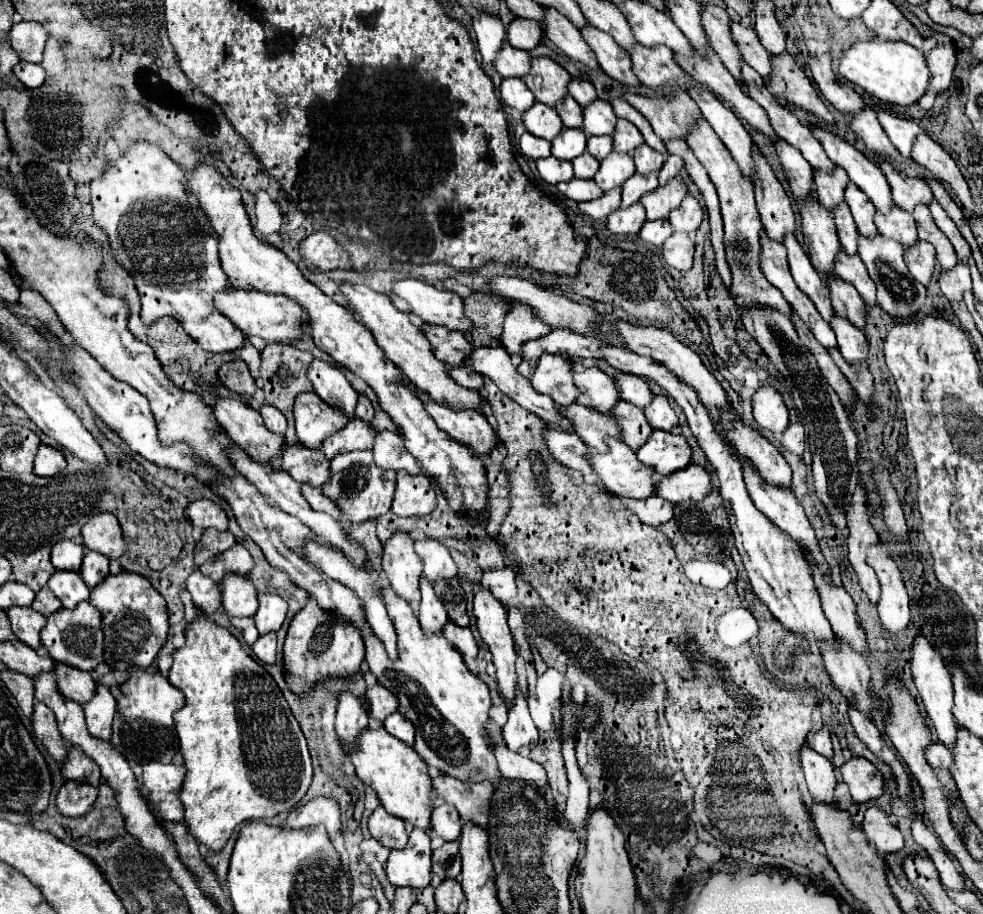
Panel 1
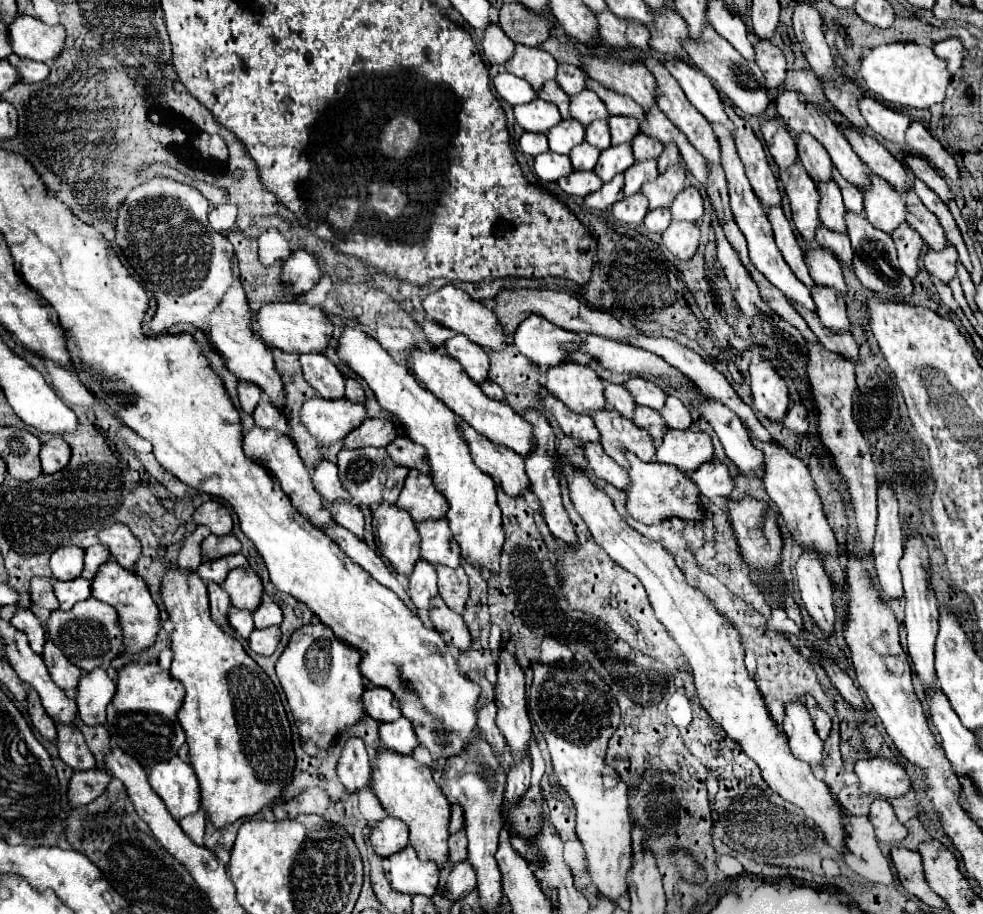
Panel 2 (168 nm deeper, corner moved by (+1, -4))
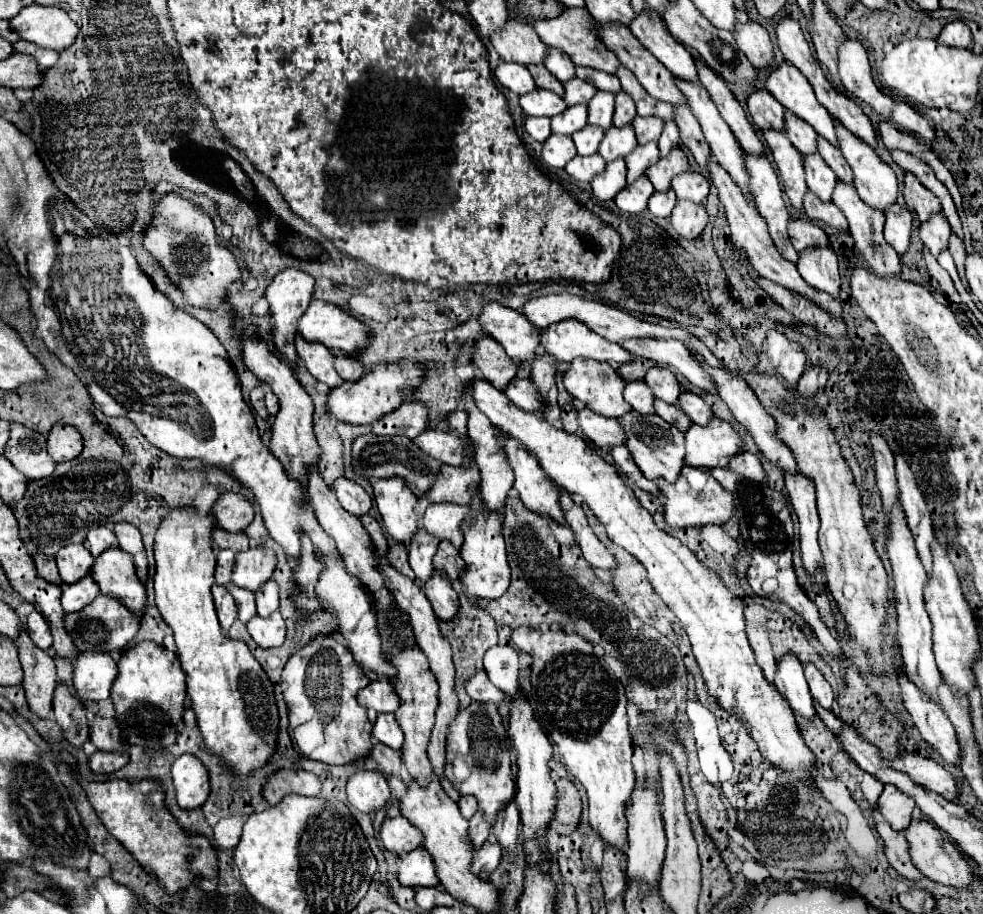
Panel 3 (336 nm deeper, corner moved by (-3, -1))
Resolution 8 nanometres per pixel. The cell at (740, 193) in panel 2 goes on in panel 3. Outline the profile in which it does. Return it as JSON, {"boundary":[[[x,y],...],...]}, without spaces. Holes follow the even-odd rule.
{"boundary":[[[673,77],[673,81],[675,81],[675,87],[683,93],[683,97],[685,97],[685,101],[687,101],[689,109],[693,111],[693,115],[697,117],[697,121],[699,121],[699,125],[701,125],[701,129],[703,129],[703,135],[705,135],[705,139],[707,139],[707,143],[709,143],[711,153],[715,155],[715,159],[719,161],[719,165],[721,165],[723,169],[727,169],[727,171],[731,173],[733,181],[745,191],[745,197],[749,197],[749,199],[753,201],[751,191],[749,191],[749,185],[747,185],[749,177],[747,177],[747,171],[745,171],[745,165],[743,165],[741,147],[739,147],[739,143],[735,141],[735,137],[731,137],[731,129],[727,129],[727,123],[721,119],[721,115],[719,115],[715,103],[711,101],[709,93],[703,89],[703,85],[699,85],[699,81],[685,81],[685,79],[679,79],[679,77]]]}

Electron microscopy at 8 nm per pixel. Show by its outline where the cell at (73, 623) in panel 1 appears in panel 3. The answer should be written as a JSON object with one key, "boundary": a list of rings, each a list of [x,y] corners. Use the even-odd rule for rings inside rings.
{"boundary":[[[99,595],[91,605],[87,605],[87,609],[83,609],[81,613],[69,613],[65,617],[65,629],[67,633],[73,637],[73,643],[79,651],[93,651],[93,649],[101,649],[101,651],[113,651],[113,649],[123,649],[139,631],[139,617],[135,617],[127,607],[123,607],[119,601],[115,601],[113,597],[107,595]]]}

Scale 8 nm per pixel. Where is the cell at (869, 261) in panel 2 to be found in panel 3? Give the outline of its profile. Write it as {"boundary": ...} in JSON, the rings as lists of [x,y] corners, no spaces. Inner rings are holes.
{"boundary":[[[837,179],[835,191],[833,191],[833,203],[845,213],[845,217],[849,221],[849,231],[851,231],[851,235],[855,239],[855,247],[861,253],[861,257],[867,261],[867,265],[871,267],[871,271],[877,273],[877,277],[897,275],[901,271],[901,263],[899,263],[899,255],[895,253],[895,249],[883,237],[885,215],[879,213],[879,209],[863,203],[861,197],[859,197],[859,193],[855,191],[855,187],[851,183],[843,183],[839,179]]]}

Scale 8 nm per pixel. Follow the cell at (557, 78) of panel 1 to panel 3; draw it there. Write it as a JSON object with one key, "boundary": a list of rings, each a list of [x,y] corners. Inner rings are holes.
{"boundary":[[[513,17],[507,19],[507,25],[499,33],[491,33],[491,43],[501,59],[523,65],[543,63],[547,51],[547,45],[543,45],[533,27]]]}

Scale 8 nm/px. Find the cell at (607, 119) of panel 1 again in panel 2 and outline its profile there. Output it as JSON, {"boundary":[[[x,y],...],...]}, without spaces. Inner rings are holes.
{"boundary":[[[583,90],[579,96],[571,98],[571,116],[583,126],[589,126],[595,120],[607,120],[609,112],[593,90]]]}

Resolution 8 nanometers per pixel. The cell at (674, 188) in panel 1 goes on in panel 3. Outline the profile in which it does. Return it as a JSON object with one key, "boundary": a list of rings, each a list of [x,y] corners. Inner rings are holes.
{"boundary":[[[673,147],[669,151],[669,155],[661,157],[655,165],[651,165],[645,171],[645,175],[651,179],[655,191],[667,191],[671,187],[671,177],[675,177],[687,169],[689,169],[689,163],[687,163],[683,149]]]}

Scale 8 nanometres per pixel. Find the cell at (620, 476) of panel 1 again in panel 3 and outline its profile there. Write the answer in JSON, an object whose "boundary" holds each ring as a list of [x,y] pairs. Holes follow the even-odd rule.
{"boundary":[[[683,467],[683,473],[675,483],[659,479],[657,485],[661,489],[661,495],[667,495],[667,503],[663,507],[665,507],[665,519],[671,527],[683,529],[683,527],[703,527],[703,525],[723,525],[731,519],[735,511],[733,495],[727,489],[723,489],[721,483],[713,479],[713,475],[705,469]]]}

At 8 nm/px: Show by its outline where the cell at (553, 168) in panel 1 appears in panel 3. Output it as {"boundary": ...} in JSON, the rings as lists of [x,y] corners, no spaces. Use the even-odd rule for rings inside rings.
{"boundary":[[[551,135],[543,143],[543,161],[549,167],[563,169],[567,165],[567,161],[571,161],[571,157],[575,157],[575,155],[577,155],[575,143],[567,135]]]}

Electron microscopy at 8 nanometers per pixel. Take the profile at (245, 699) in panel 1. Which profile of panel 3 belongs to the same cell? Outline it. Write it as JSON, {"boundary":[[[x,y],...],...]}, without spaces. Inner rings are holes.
{"boundary":[[[193,505],[191,509],[171,509],[157,533],[155,533],[155,601],[161,617],[167,621],[167,625],[173,629],[175,645],[177,645],[177,657],[181,661],[181,669],[187,675],[187,695],[193,703],[193,711],[199,721],[199,729],[203,733],[203,739],[207,747],[227,761],[229,769],[233,769],[241,779],[245,781],[251,769],[263,767],[267,759],[271,757],[275,749],[275,737],[277,737],[277,705],[273,697],[273,685],[257,659],[251,655],[249,647],[243,641],[229,639],[219,621],[213,607],[211,597],[211,585],[215,583],[215,553],[211,549],[211,533],[215,527],[213,511],[201,515]]]}

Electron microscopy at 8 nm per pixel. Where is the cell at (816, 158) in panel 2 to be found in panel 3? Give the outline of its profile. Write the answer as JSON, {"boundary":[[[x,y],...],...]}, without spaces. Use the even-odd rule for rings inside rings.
{"boundary":[[[785,111],[783,113],[783,127],[787,131],[787,137],[789,141],[803,153],[803,155],[809,155],[809,153],[815,153],[817,151],[817,145],[815,145],[815,129],[803,121],[801,117],[797,117],[795,113],[791,111]]]}

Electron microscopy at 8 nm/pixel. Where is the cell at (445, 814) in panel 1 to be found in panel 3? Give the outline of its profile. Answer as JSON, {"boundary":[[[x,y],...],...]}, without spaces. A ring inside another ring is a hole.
{"boundary":[[[463,795],[463,797],[459,799],[459,809],[461,809],[461,813],[463,813],[465,819],[471,819],[471,817],[477,813],[477,809],[479,809],[477,799],[471,797],[471,795]]]}

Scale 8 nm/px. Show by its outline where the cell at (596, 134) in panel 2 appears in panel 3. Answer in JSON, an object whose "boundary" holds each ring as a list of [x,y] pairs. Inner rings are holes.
{"boundary":[[[597,91],[595,97],[587,103],[589,107],[589,123],[599,125],[603,129],[611,127],[611,117],[613,117],[613,93],[609,91]]]}

